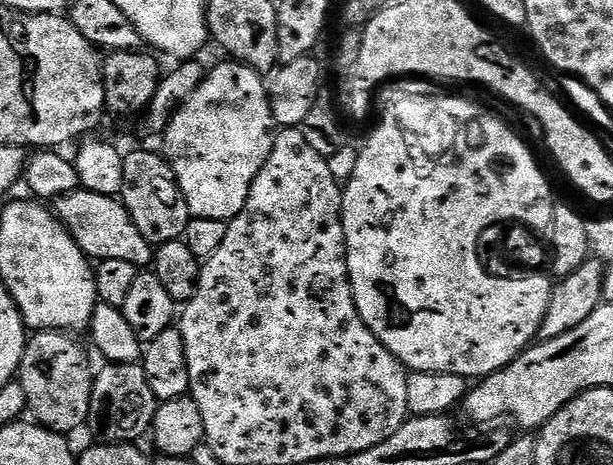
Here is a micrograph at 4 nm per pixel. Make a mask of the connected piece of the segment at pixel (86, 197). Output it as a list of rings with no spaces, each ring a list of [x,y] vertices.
[[[79,189],[71,195],[53,200],[52,210],[58,220],[70,230],[70,236],[74,238],[76,245],[80,245],[87,259],[128,261],[140,269],[149,268],[153,264],[156,247],[140,233],[121,198]]]

